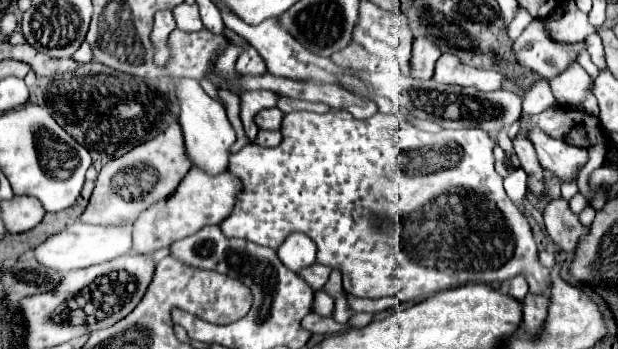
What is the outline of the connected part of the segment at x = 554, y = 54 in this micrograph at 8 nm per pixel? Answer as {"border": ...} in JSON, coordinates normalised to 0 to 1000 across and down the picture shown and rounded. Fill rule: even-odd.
{"border":[[[864,52],[851,74],[845,103],[838,103],[832,143],[841,183],[877,212],[880,223],[893,223],[903,218],[909,201],[916,201],[922,178],[932,172],[932,155],[935,143],[945,143],[945,126],[935,120],[906,132],[893,120],[880,92],[880,57]]]}

